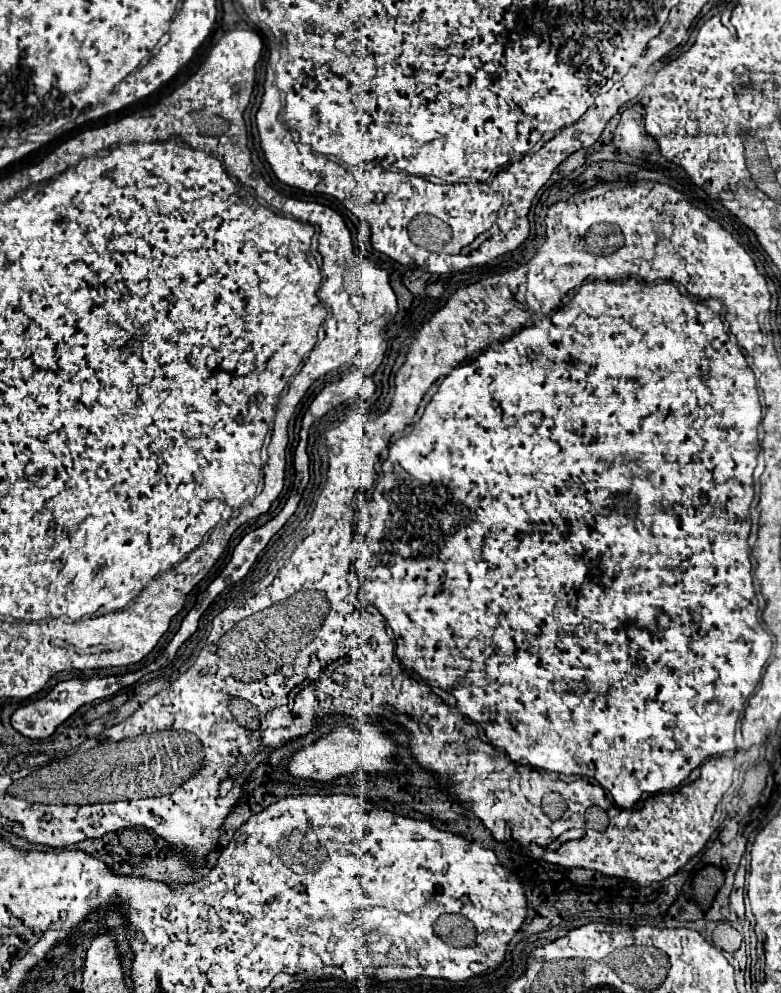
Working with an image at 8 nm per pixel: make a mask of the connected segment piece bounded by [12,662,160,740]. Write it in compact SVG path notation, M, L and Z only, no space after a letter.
M153 662L142 669L124 674L122 676L106 676L106 678L88 678L88 680L80 680L80 678L72 678L72 680L66 680L56 684L44 698L40 700L34 700L22 708L18 708L14 714L12 714L12 728L16 732L20 732L22 736L26 738L32 738L32 740L40 740L40 738L48 738L58 724L62 724L68 716L72 716L82 704L88 704L92 700L98 700L98 698L104 698L104 696L110 696L110 694L116 694L118 690L122 690L124 686L131 686L139 681L144 675L158 670L160 667L157 662Z

